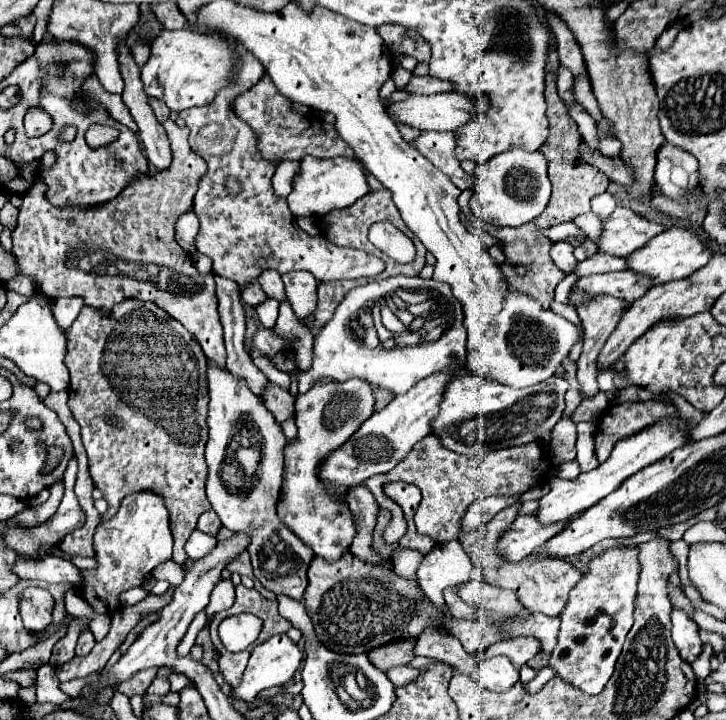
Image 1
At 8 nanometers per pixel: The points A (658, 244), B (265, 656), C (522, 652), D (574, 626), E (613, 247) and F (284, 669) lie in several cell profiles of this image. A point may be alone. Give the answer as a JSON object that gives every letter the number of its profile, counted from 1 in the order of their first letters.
{"A":1,"B":2,"C":3,"D":4,"E":5,"F":2}

